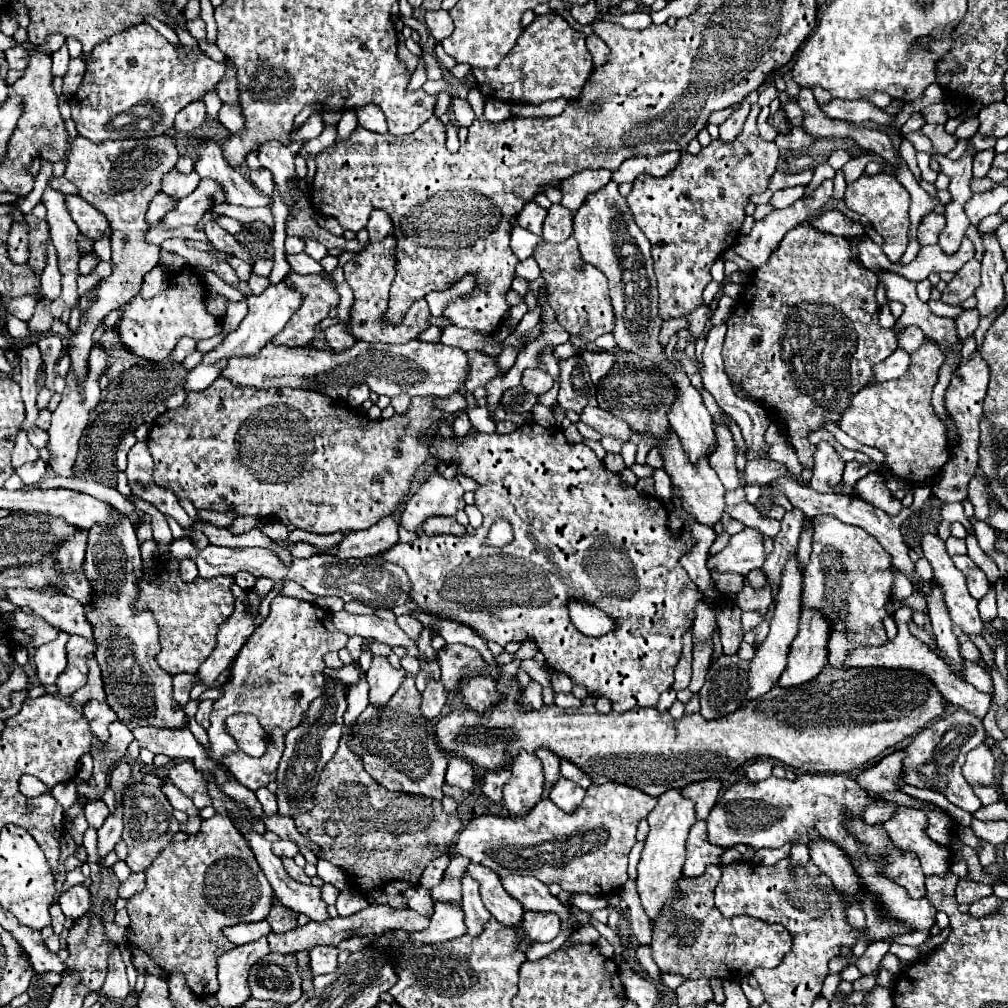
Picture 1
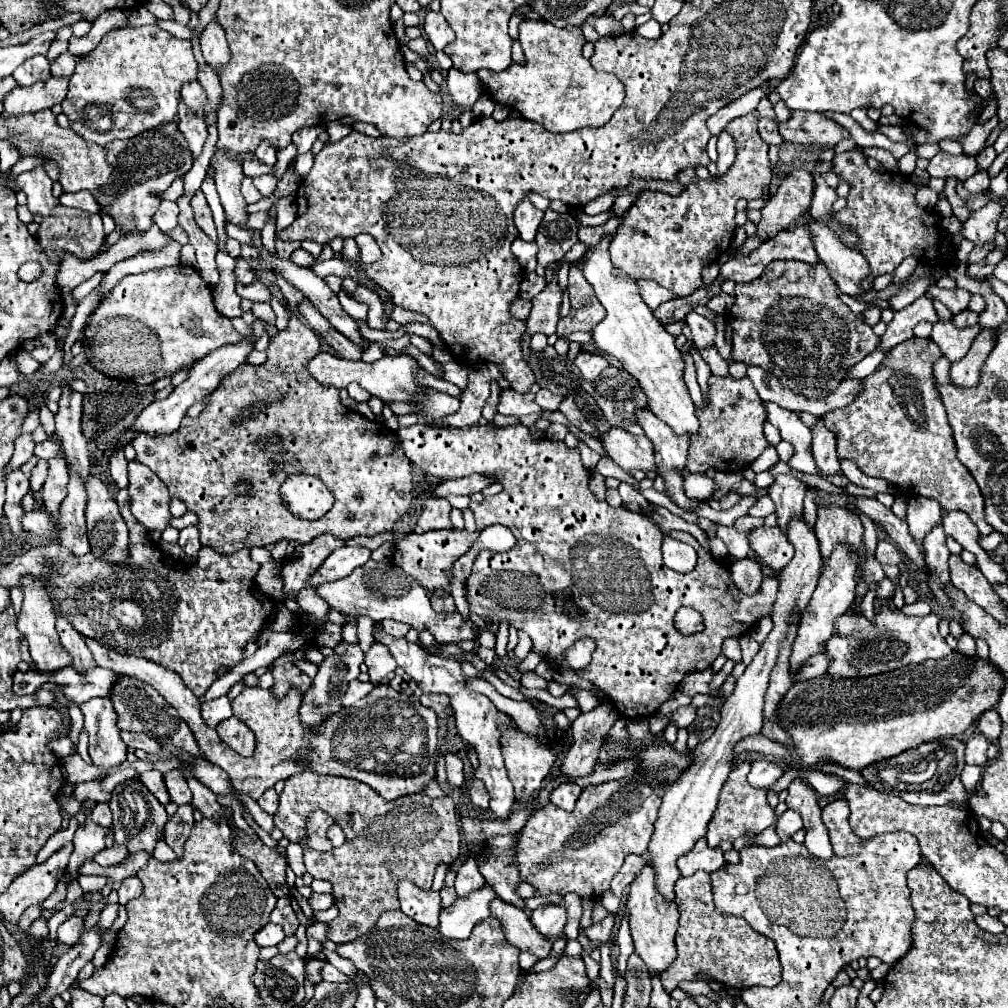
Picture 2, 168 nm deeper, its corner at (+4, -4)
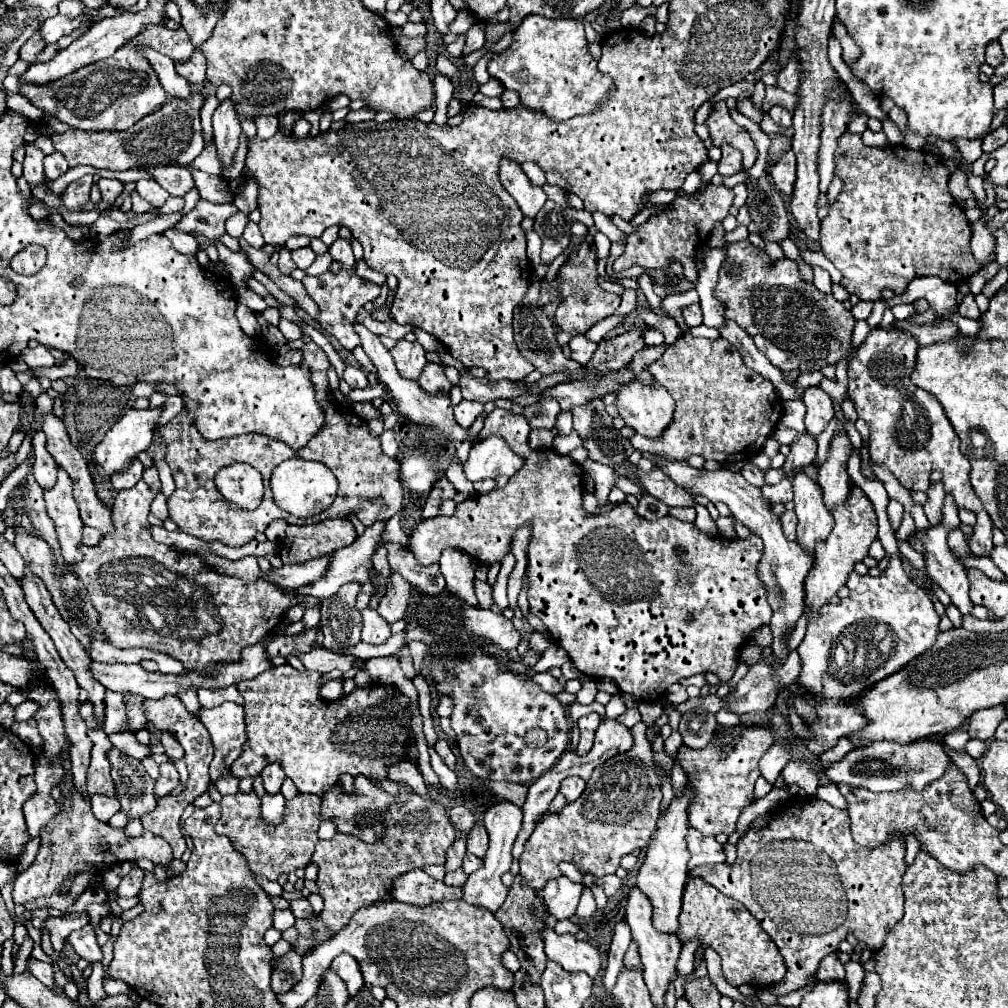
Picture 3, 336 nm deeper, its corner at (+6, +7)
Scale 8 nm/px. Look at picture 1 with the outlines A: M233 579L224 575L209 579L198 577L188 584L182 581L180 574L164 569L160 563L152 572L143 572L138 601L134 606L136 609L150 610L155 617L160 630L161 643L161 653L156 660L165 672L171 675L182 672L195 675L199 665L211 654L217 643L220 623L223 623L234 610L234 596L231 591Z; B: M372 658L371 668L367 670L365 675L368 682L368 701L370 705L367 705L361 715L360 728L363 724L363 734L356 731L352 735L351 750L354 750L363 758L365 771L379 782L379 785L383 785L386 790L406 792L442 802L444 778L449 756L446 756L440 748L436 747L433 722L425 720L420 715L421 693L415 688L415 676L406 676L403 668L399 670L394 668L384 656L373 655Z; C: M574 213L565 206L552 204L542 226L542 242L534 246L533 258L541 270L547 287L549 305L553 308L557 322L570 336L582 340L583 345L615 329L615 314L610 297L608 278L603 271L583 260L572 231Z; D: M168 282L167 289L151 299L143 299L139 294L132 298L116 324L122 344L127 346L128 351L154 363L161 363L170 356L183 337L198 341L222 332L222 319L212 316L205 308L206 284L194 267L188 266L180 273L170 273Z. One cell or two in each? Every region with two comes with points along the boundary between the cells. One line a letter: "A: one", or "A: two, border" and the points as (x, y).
A: one
B: two, border (405, 675), (385, 705), (381, 708), (375, 708), (370, 705)
C: two, border (572, 235), (569, 235), (560, 242), (542, 240)
D: one

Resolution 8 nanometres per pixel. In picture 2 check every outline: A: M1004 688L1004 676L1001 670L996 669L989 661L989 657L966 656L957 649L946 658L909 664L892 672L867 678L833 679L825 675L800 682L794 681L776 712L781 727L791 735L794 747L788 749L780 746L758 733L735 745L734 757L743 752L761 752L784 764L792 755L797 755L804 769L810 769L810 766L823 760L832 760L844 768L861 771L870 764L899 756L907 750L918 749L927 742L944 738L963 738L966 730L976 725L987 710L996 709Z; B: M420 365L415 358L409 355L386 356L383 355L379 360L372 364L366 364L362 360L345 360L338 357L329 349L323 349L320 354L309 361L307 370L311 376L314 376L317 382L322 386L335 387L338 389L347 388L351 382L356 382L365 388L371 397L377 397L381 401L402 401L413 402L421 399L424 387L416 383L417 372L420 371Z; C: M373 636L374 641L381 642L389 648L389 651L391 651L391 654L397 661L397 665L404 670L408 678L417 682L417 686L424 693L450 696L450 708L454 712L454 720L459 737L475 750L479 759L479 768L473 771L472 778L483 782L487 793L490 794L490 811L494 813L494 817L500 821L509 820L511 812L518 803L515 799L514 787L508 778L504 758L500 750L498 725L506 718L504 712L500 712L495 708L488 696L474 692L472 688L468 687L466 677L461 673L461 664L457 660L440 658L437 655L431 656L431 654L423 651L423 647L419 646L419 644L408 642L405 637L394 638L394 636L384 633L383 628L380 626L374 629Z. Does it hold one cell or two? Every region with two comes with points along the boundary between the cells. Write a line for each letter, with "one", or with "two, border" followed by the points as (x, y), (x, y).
A: one
B: one
C: one

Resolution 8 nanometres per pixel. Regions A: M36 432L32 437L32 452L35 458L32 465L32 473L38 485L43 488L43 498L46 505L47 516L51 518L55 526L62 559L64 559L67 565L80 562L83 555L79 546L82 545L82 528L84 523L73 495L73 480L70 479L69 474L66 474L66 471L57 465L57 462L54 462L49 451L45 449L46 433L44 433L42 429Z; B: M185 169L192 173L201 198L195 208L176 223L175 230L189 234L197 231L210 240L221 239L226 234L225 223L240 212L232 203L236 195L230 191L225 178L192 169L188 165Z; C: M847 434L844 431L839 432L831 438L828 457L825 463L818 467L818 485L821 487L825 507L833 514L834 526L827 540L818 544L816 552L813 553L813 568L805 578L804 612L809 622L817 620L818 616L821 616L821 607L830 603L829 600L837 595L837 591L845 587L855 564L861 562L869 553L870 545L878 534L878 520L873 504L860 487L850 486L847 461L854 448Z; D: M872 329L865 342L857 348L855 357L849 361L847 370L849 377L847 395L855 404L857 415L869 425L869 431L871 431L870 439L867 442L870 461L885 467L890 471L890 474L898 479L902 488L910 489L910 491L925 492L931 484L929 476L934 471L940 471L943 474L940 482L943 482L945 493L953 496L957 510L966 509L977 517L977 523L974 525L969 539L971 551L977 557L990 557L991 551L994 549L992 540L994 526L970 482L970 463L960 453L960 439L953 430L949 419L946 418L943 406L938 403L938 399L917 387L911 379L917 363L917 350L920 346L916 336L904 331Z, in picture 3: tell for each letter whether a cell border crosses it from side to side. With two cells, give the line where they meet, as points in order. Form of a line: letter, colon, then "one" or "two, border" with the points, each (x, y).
A: two, border (57, 465), (54, 484), (51, 487), (43, 488)
B: two, border (200, 198), (202, 197), (216, 203), (231, 202)
C: two, border (852, 487), (848, 498), (831, 510)
D: one

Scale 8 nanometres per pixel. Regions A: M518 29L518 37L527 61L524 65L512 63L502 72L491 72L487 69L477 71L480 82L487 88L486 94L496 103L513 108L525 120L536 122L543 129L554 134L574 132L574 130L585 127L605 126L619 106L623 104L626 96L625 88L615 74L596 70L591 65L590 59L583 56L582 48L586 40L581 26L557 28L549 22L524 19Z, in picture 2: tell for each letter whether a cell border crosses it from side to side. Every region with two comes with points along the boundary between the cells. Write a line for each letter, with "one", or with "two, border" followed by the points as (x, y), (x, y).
A: one

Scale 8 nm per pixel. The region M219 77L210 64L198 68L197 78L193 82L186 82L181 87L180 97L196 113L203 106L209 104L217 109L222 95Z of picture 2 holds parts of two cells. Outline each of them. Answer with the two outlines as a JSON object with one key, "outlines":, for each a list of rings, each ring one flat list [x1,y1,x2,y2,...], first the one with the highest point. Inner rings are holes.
{"outlines":[[[205,64,205,66,198,68,196,79,201,83,207,94,208,104,213,109,217,109,223,90,219,77,211,68,210,64]],[[197,79,193,82,183,84,180,97,186,103,187,107,190,107,196,113,208,104,207,94]]]}

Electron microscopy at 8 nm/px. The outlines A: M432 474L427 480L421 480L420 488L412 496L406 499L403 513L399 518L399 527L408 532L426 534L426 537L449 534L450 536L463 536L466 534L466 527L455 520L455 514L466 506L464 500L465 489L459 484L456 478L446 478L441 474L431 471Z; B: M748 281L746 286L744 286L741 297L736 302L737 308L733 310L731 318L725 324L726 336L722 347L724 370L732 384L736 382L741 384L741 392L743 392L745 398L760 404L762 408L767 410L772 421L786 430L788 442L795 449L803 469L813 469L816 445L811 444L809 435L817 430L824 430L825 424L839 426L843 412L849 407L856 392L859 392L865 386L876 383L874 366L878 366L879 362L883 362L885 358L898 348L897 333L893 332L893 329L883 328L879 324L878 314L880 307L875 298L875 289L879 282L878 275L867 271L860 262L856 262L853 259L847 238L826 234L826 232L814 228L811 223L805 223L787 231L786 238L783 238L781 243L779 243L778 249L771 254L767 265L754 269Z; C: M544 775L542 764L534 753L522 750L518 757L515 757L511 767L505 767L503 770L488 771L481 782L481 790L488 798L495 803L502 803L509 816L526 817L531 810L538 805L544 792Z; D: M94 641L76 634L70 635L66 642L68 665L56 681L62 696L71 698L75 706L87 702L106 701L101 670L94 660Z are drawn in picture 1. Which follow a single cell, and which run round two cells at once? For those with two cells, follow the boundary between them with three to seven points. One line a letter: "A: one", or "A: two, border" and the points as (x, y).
A: two, border (453, 517), (431, 516), (421, 525), (420, 531)
B: one
C: two, border (510, 767), (510, 778), (501, 790), (502, 802)
D: two, border (93, 659), (88, 663), (85, 683), (67, 695)

